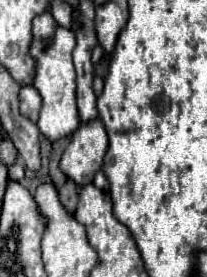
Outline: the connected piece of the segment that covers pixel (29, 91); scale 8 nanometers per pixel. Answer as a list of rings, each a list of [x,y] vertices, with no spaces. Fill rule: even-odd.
[[[33,85],[21,87],[19,101],[21,101],[21,113],[29,117],[33,123],[37,123],[39,111],[41,111],[41,95],[37,93],[37,89]]]

